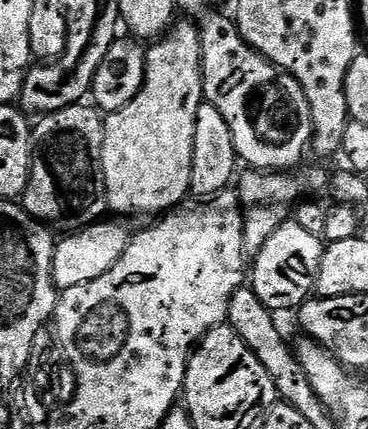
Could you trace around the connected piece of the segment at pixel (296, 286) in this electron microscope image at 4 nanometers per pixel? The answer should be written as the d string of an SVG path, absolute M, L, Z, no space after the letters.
M294 221L281 224L277 233L273 233L273 237L269 237L269 241L265 241L263 248L254 256L249 271L249 285L257 297L261 297L261 305L273 313L294 312L304 301L312 298L324 250L325 243L320 236L301 229L301 225Z

